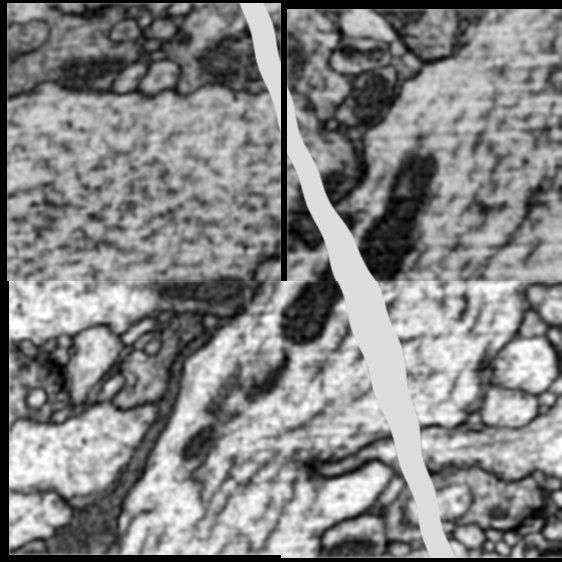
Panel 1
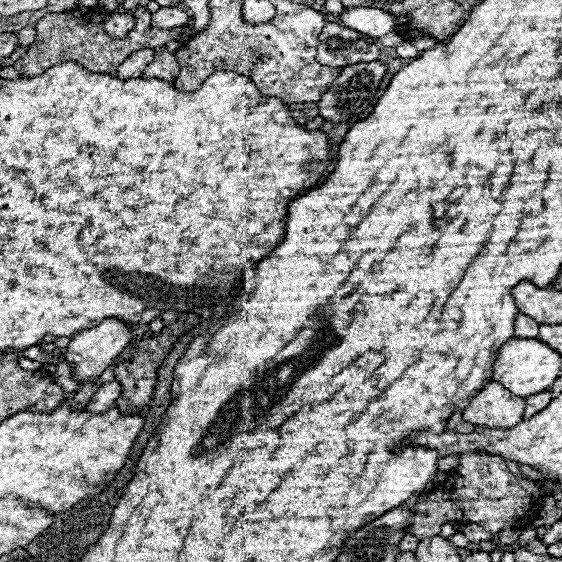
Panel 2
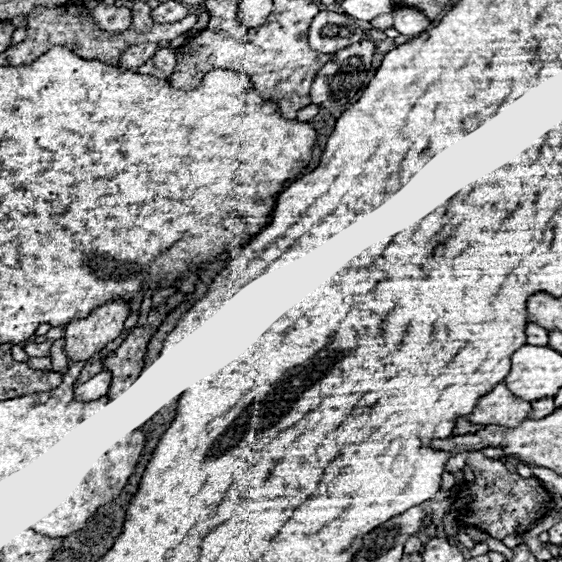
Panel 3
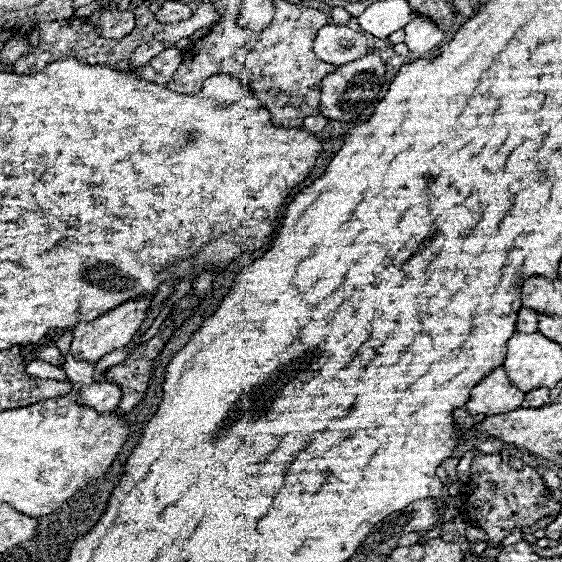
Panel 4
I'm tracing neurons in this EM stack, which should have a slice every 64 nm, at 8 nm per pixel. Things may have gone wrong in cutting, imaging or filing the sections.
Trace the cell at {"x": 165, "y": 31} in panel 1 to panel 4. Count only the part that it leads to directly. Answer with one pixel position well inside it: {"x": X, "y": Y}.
{"x": 171, "y": 12}

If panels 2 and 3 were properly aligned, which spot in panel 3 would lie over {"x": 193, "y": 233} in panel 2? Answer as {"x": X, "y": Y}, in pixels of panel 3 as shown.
{"x": 181, "y": 218}

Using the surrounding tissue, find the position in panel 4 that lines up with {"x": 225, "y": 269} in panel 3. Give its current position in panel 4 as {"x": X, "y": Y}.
{"x": 239, "y": 288}

